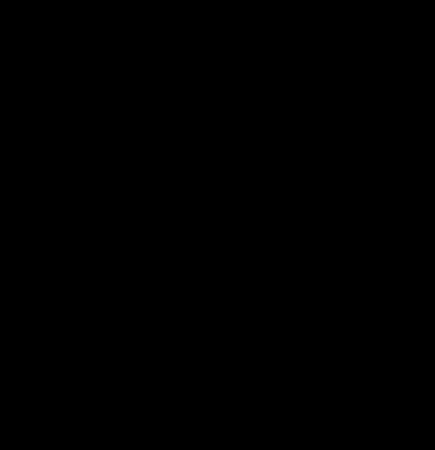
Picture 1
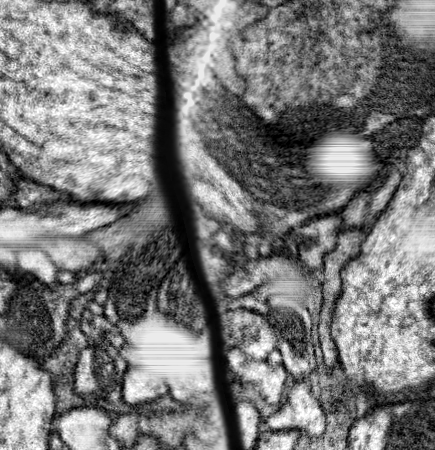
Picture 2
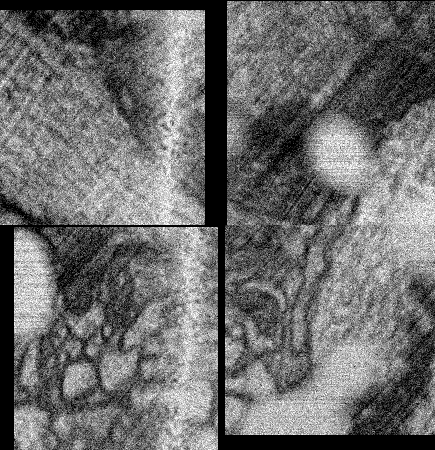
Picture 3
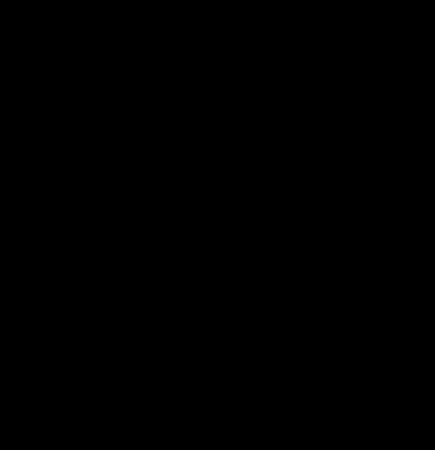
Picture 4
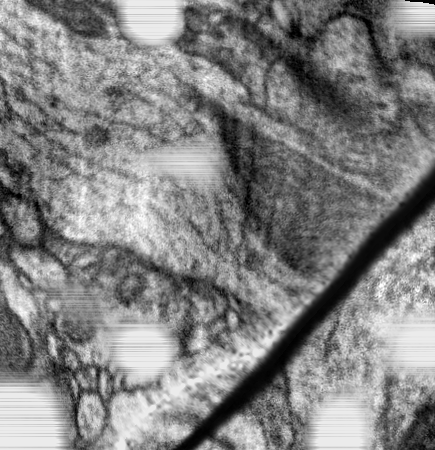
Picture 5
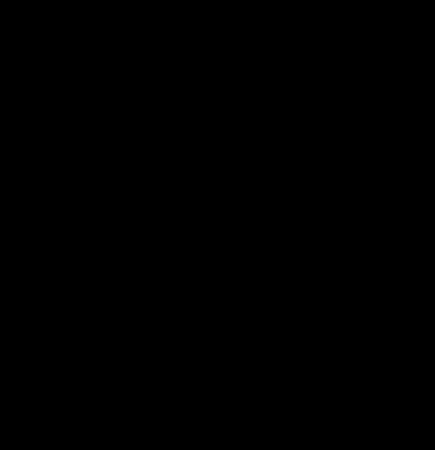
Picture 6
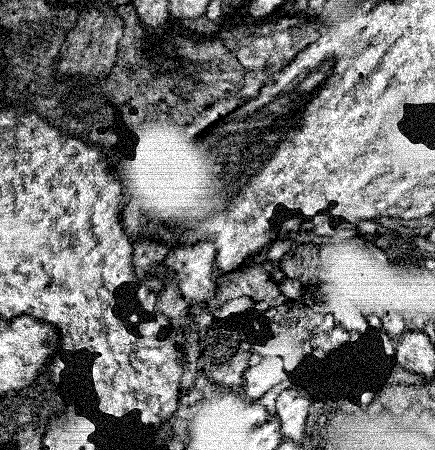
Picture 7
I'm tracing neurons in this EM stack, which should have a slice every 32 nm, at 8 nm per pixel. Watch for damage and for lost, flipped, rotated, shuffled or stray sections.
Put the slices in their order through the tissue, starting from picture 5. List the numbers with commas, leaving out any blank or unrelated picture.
5, 7, 3, 2

